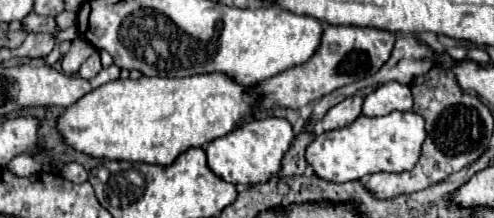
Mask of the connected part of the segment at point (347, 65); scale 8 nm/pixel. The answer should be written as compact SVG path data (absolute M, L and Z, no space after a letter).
M326 26L320 48L306 64L294 66L258 84L258 92L262 94L262 106L264 108L270 108L270 106L300 108L340 86L372 76L380 70L380 66L384 66L384 62L388 62L394 42L396 42L396 36L386 30L358 28L358 26Z

